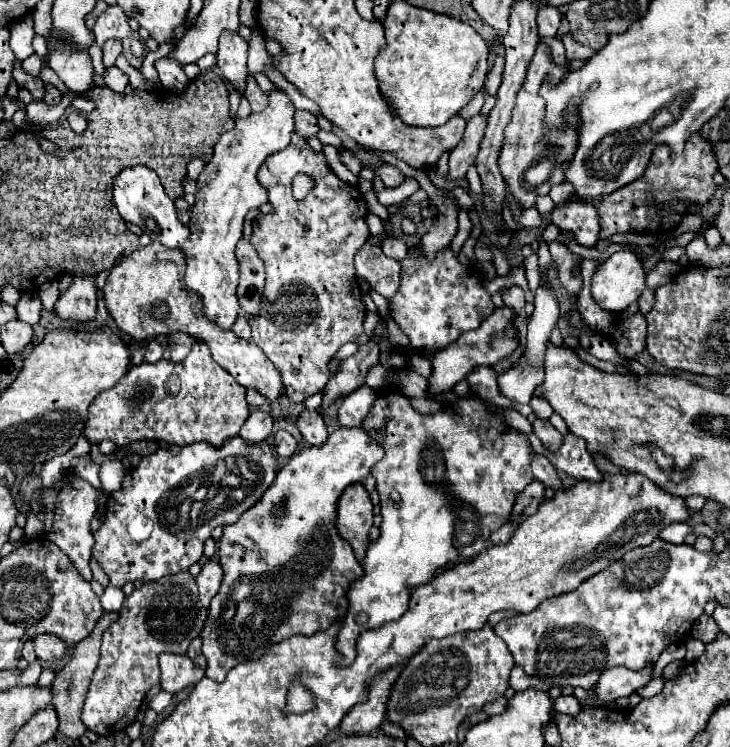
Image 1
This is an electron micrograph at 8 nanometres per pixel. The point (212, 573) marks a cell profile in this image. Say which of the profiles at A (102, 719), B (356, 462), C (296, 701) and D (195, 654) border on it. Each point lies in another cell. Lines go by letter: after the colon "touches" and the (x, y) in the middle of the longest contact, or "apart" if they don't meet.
A: touches (198, 595)
B: touches (220, 584)
C: apart
D: apart

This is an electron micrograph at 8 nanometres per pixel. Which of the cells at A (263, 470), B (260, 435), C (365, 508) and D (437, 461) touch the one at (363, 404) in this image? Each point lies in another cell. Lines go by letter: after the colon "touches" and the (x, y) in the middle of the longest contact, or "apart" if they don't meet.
A: apart
B: apart
C: apart
D: touches (370, 408)

